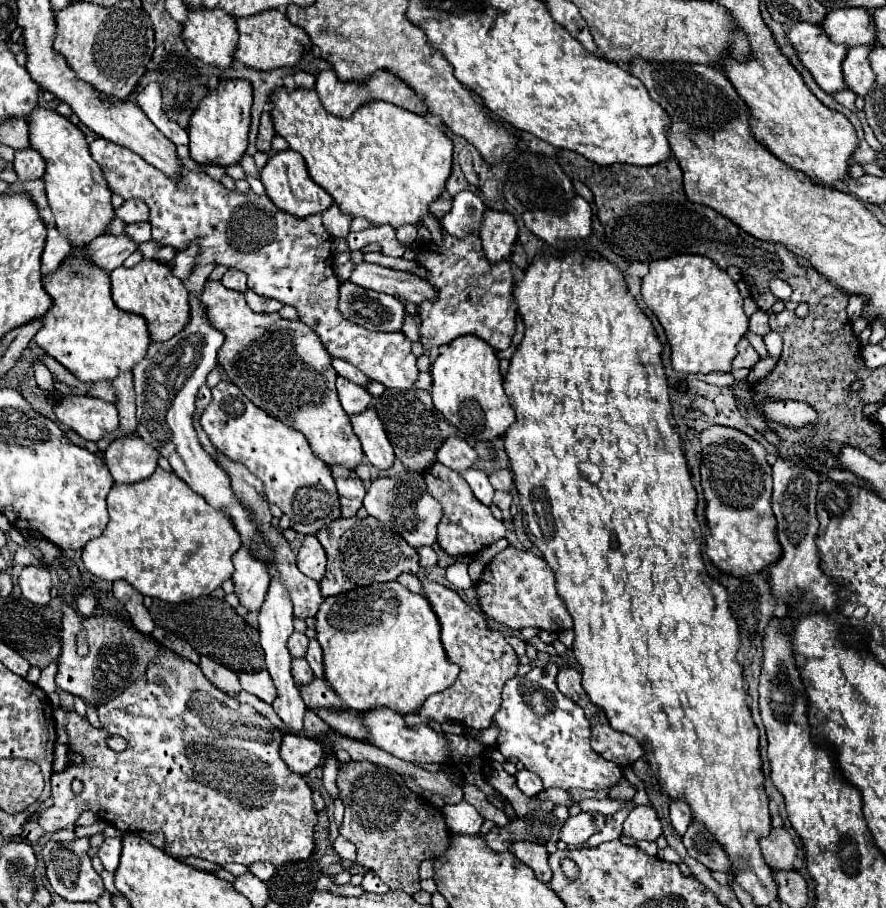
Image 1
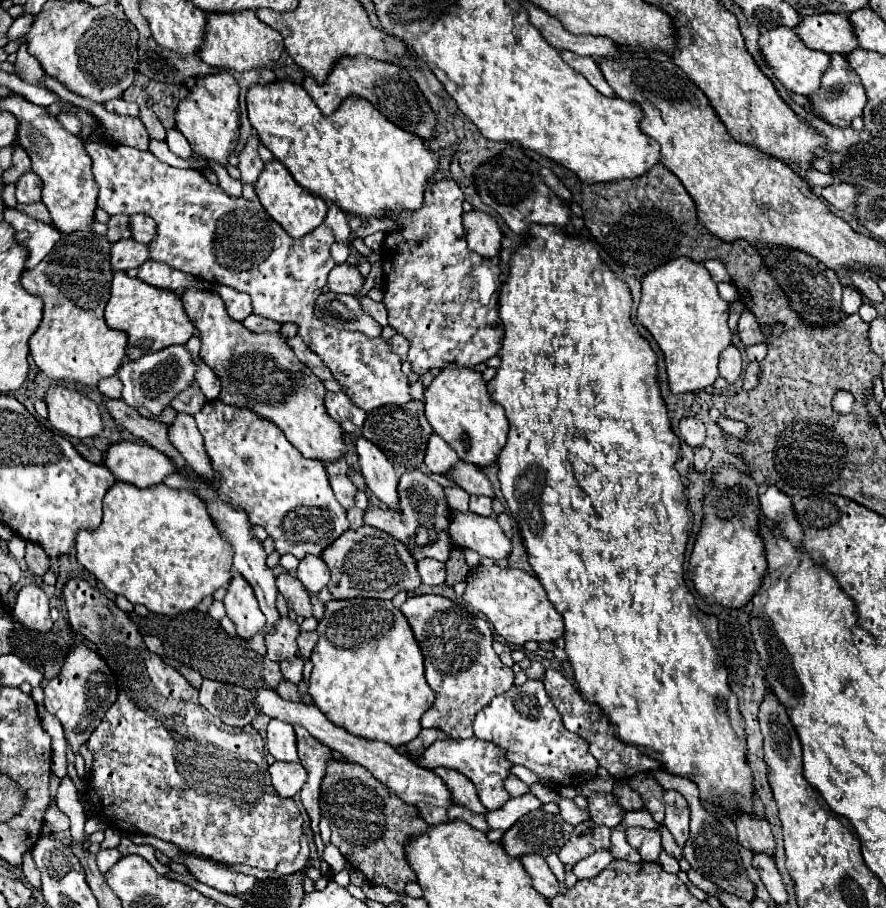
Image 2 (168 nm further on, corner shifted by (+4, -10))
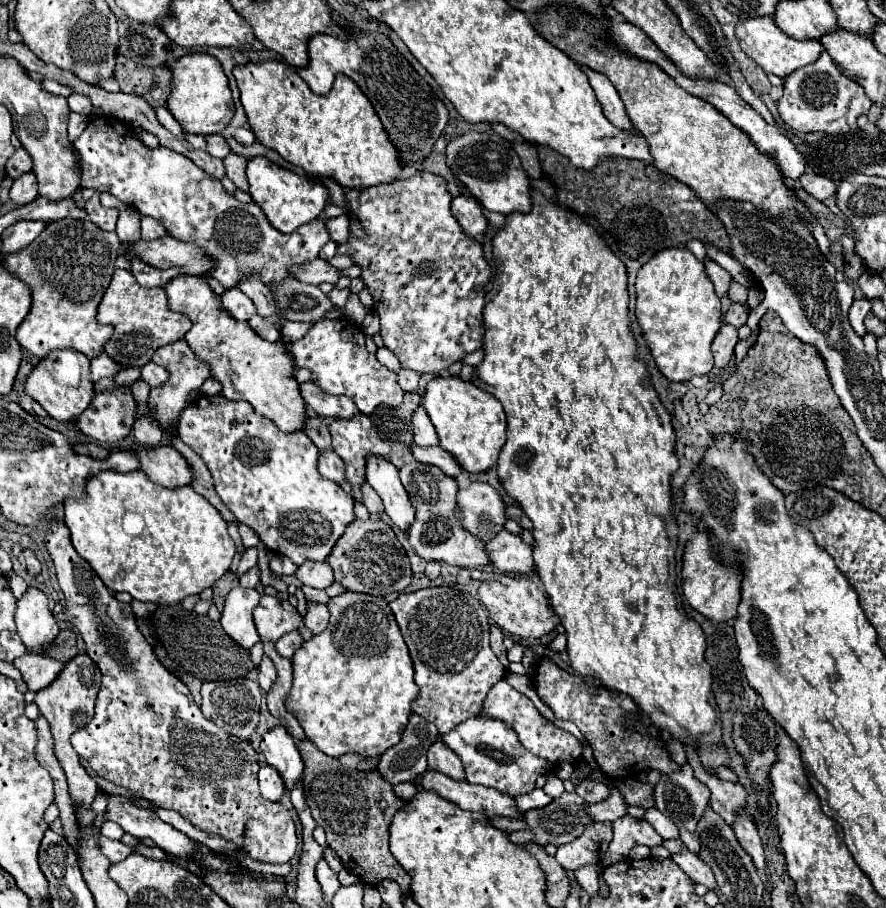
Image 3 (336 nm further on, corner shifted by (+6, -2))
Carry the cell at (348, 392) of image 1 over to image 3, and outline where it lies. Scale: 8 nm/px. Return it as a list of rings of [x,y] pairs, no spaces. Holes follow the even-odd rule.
[[[310,381],[300,385],[300,395],[304,403],[322,417],[354,417],[358,411],[348,397],[320,393],[320,389],[316,389],[316,385],[312,385]]]

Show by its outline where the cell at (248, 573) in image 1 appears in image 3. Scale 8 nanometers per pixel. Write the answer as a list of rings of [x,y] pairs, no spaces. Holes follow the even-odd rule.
[[[234,587],[226,597],[220,625],[224,633],[242,649],[252,649],[260,641],[260,635],[252,621],[252,609],[258,605],[258,601],[258,591],[244,587]]]

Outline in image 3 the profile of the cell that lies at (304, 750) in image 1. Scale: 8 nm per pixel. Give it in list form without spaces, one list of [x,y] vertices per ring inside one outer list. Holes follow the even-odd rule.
[[[270,765],[258,771],[258,781],[260,781],[260,793],[264,799],[278,801],[284,795],[284,785],[280,785],[280,773],[276,773],[276,769],[272,769]]]

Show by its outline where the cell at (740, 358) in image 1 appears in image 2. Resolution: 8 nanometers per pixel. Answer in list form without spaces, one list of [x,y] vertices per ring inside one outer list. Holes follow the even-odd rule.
[[[730,345],[722,351],[718,369],[720,369],[720,377],[728,379],[730,383],[734,383],[740,377],[740,373],[742,373],[742,355],[734,345]]]

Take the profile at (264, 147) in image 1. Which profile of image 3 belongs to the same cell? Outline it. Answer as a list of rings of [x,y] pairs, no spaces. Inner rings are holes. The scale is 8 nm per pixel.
[[[230,153],[224,157],[224,169],[226,169],[226,177],[240,189],[240,191],[248,191],[248,181],[246,181],[246,159],[236,155],[236,153]]]

